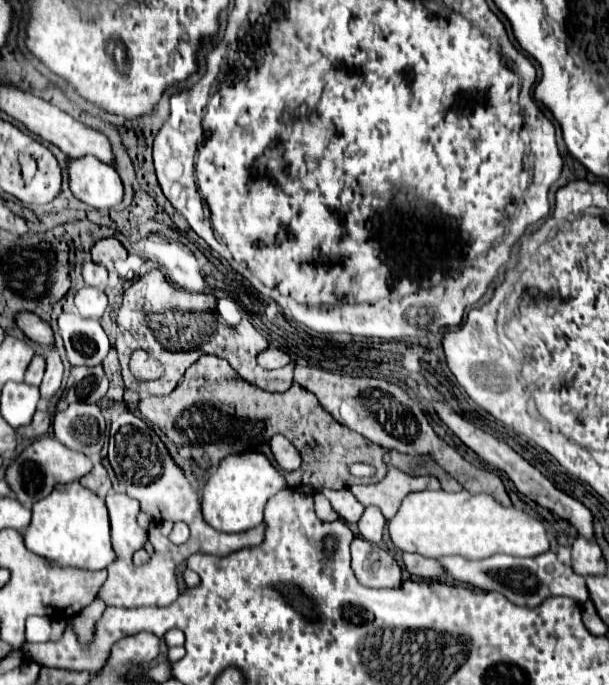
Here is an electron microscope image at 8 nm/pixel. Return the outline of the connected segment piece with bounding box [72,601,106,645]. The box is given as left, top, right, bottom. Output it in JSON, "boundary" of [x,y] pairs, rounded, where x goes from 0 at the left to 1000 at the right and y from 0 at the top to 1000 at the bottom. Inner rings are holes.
{"boundary":[[[154,877],[141,889],[135,889],[131,898],[125,898],[118,904],[118,918],[122,918],[122,924],[125,924],[125,930],[128,930],[128,936],[135,942],[148,942],[151,939],[151,933],[154,933],[154,915],[158,915],[161,904],[167,901],[171,889],[174,889],[174,883],[167,877]]]}

